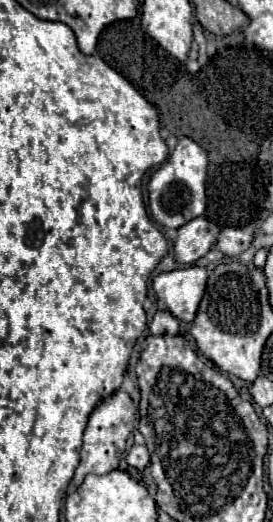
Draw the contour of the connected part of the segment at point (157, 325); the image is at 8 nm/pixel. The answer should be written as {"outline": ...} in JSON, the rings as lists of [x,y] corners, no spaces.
{"outline":[[[162,309],[162,311],[158,311],[154,315],[154,319],[150,323],[150,333],[156,333],[156,335],[178,335],[180,333],[180,323],[170,311]]]}

